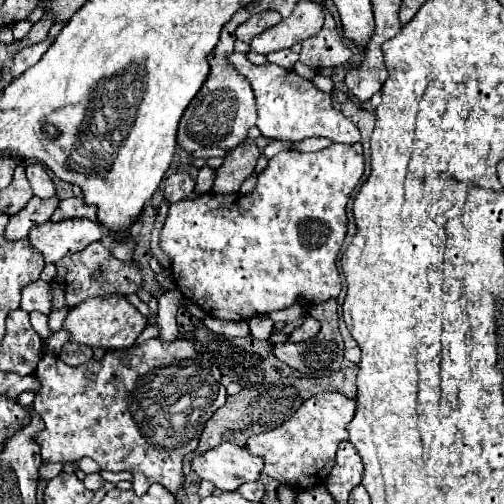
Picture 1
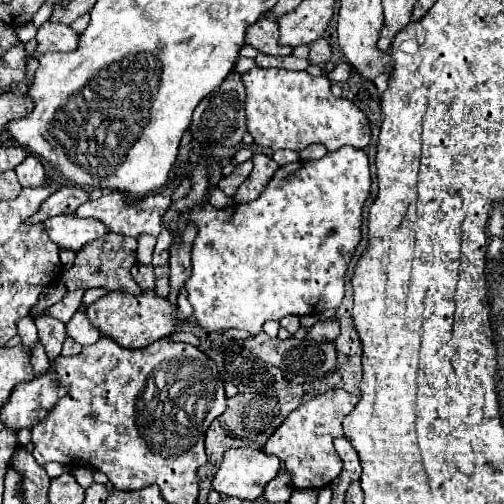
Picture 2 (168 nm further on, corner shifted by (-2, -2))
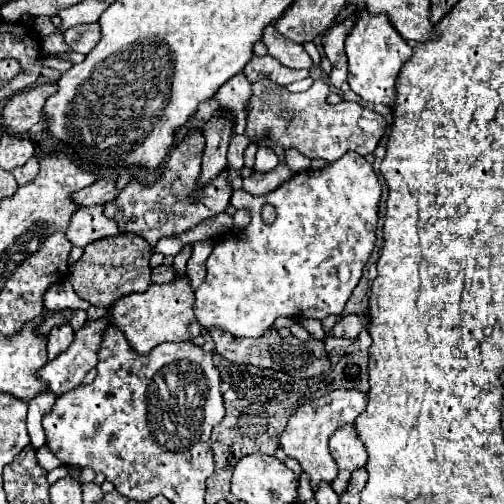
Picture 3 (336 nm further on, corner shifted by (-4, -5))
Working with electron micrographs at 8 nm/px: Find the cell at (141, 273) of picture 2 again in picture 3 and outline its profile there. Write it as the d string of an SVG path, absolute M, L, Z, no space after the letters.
M158 266L158 268L152 268L152 282L154 284L166 284L166 282L172 282L176 276L176 270L172 266Z

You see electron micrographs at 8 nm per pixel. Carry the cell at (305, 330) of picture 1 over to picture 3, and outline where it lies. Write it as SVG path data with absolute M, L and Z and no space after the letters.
M348 314L334 326L332 336L336 336L336 338L356 338L368 326L368 322L370 322L368 314Z

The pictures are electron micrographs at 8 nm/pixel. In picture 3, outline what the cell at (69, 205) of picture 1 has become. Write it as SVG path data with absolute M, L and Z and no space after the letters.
M192 128L184 136L184 140L168 152L164 170L158 180L150 184L130 180L130 184L112 202L106 204L104 214L116 220L120 232L138 234L148 244L156 246L156 242L164 236L182 234L200 224L202 220L224 212L232 196L232 188L228 186L228 170L222 170L210 184L198 188L202 150L204 150L204 136L200 130Z

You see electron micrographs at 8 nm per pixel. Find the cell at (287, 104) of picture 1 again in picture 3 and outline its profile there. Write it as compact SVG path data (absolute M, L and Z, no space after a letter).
M264 78L252 84L252 100L248 108L246 132L252 140L268 132L268 138L280 142L284 148L296 148L308 158L324 158L336 162L346 152L358 152L360 156L372 154L386 134L386 118L372 108L364 108L356 102L340 102L336 106L326 102L330 94L328 84L322 80L314 82L306 92L292 94L284 86Z

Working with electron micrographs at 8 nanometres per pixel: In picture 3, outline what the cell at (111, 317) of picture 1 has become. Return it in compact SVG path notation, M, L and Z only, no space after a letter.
M182 276L170 284L152 284L146 292L128 294L114 302L110 308L112 326L120 328L138 354L148 354L154 346L162 342L182 342L194 340L204 332L204 326L196 322L194 316L194 288L188 276Z

